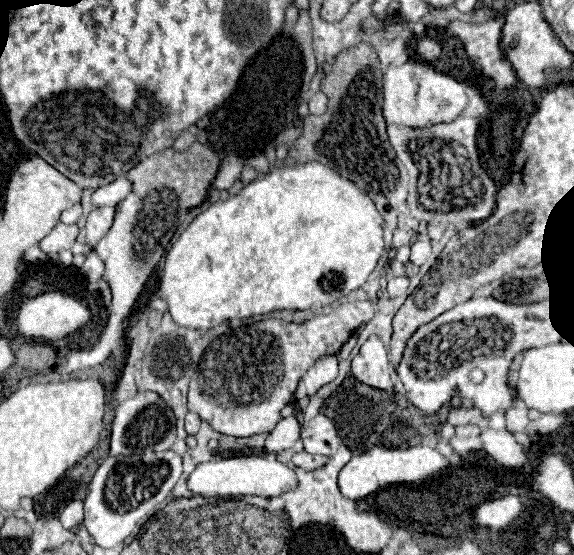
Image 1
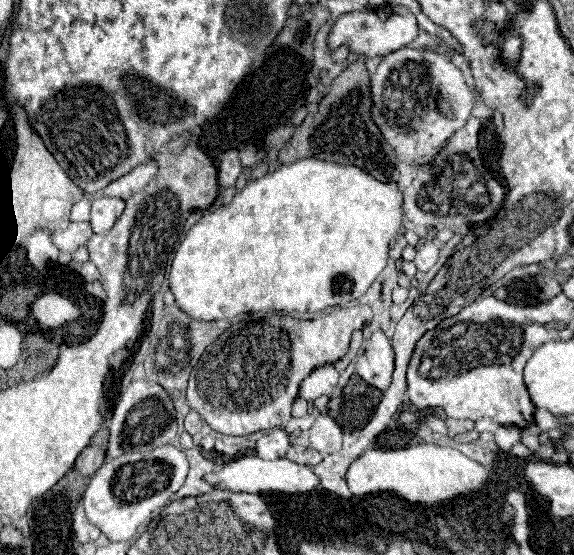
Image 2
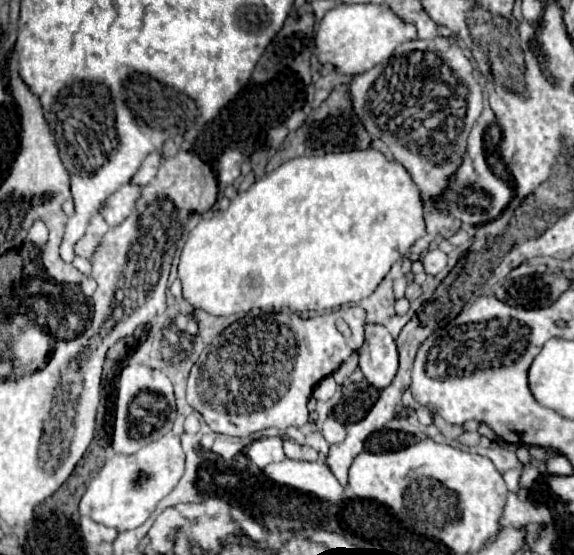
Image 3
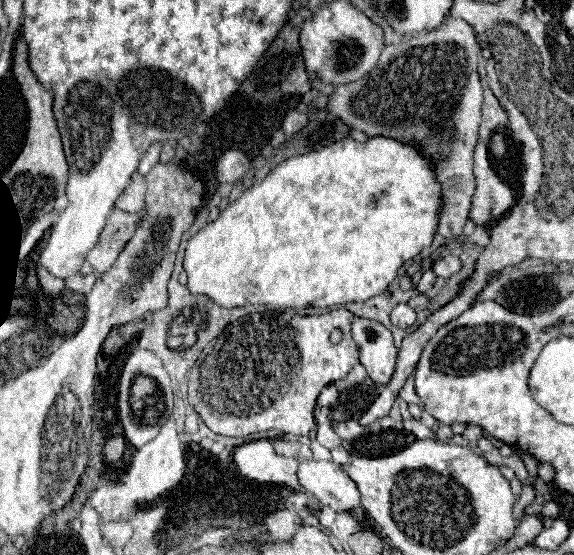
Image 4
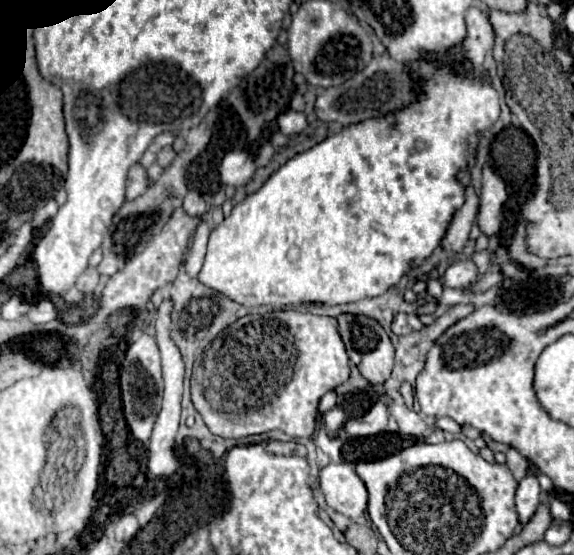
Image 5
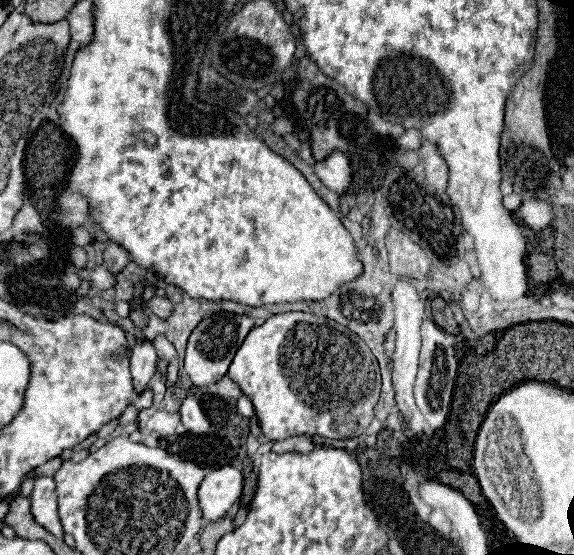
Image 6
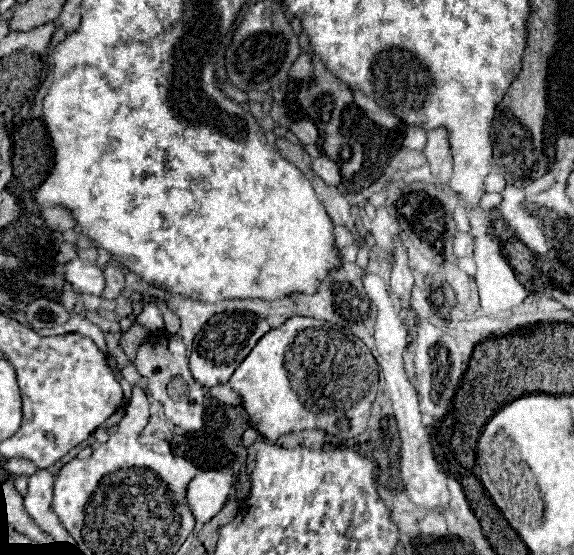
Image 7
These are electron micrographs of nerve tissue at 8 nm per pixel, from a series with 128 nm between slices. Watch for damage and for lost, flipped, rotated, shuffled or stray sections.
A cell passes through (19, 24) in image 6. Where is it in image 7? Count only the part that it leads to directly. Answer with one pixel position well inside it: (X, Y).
(1, 40)

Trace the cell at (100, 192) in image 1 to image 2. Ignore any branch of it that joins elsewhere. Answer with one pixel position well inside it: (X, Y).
(123, 188)

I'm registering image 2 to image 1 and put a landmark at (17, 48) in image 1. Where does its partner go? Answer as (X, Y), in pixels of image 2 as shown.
(17, 48)

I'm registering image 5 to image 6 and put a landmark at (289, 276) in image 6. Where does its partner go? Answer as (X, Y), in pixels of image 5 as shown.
(284, 276)

